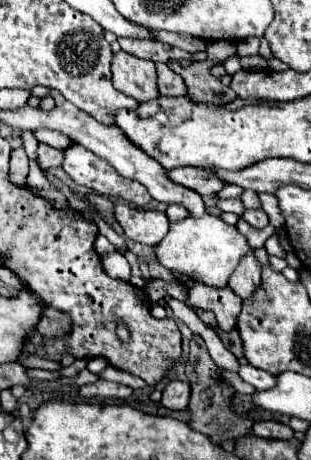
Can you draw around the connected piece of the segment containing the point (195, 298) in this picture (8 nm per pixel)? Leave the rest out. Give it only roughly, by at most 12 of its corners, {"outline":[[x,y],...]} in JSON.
{"outline":[[195,282],[189,304],[215,312],[221,330],[235,328],[241,298],[229,286]]}

